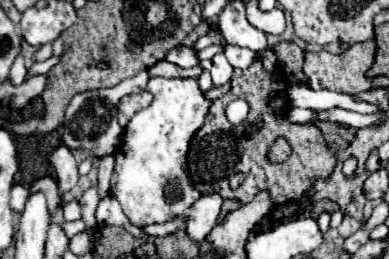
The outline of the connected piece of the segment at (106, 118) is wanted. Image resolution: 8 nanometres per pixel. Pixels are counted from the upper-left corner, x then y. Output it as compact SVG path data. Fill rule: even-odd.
M140 71L136 77L124 79L120 85L110 87L110 89L96 89L96 91L84 91L78 93L68 109L66 109L66 121L64 121L64 143L70 149L86 149L90 153L94 153L96 157L104 157L104 155L112 155L120 143L120 135L122 135L122 127L118 125L118 117L114 117L114 107L118 105L118 101L124 95L130 93L140 93L146 89L148 85L148 71Z

